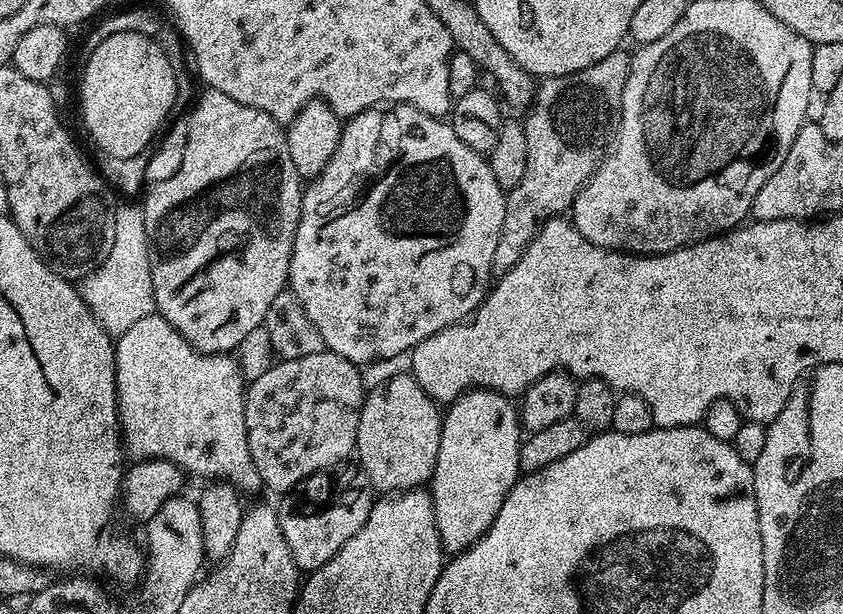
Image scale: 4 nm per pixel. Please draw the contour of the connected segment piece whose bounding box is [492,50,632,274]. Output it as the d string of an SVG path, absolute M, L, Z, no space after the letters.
M617 50L602 58L602 62L586 66L586 70L565 76L549 76L539 81L536 98L526 112L528 117L523 117L522 120L526 134L526 174L522 174L522 182L507 193L504 201L506 218L502 222L498 250L494 250L493 273L509 272L518 258L522 258L526 246L535 238L540 225L546 220L563 217L571 209L576 195L596 173L600 161L613 147L614 137L620 126L622 90L626 86L631 65L631 55L627 51L624 53L624 50Z

